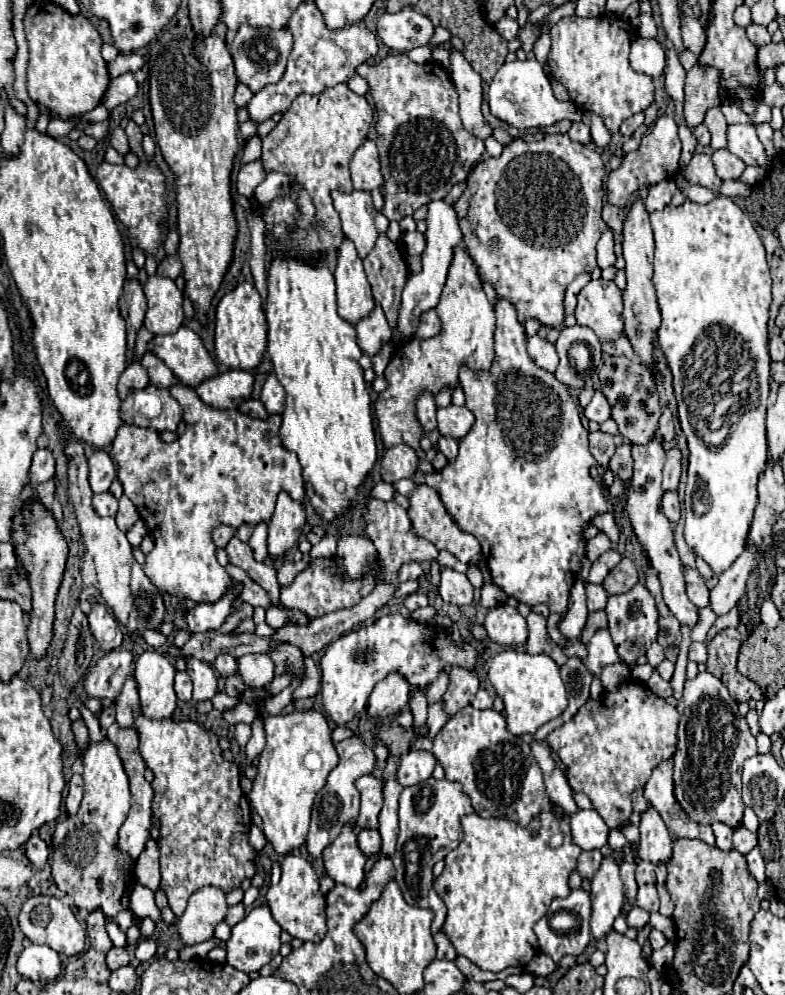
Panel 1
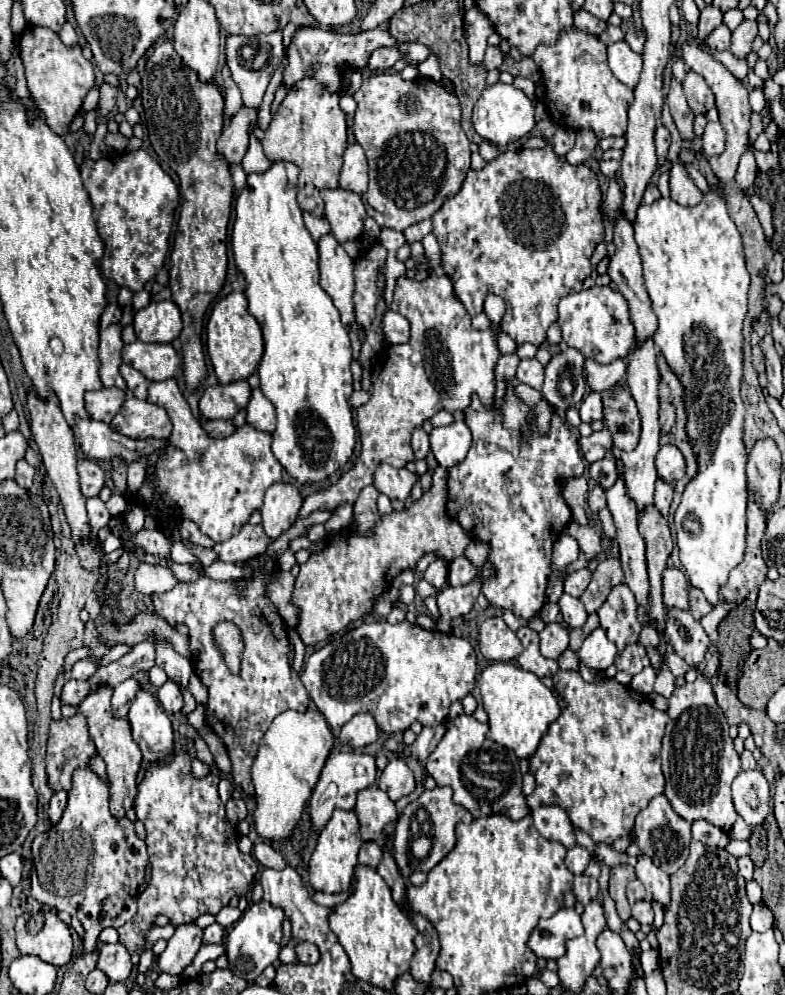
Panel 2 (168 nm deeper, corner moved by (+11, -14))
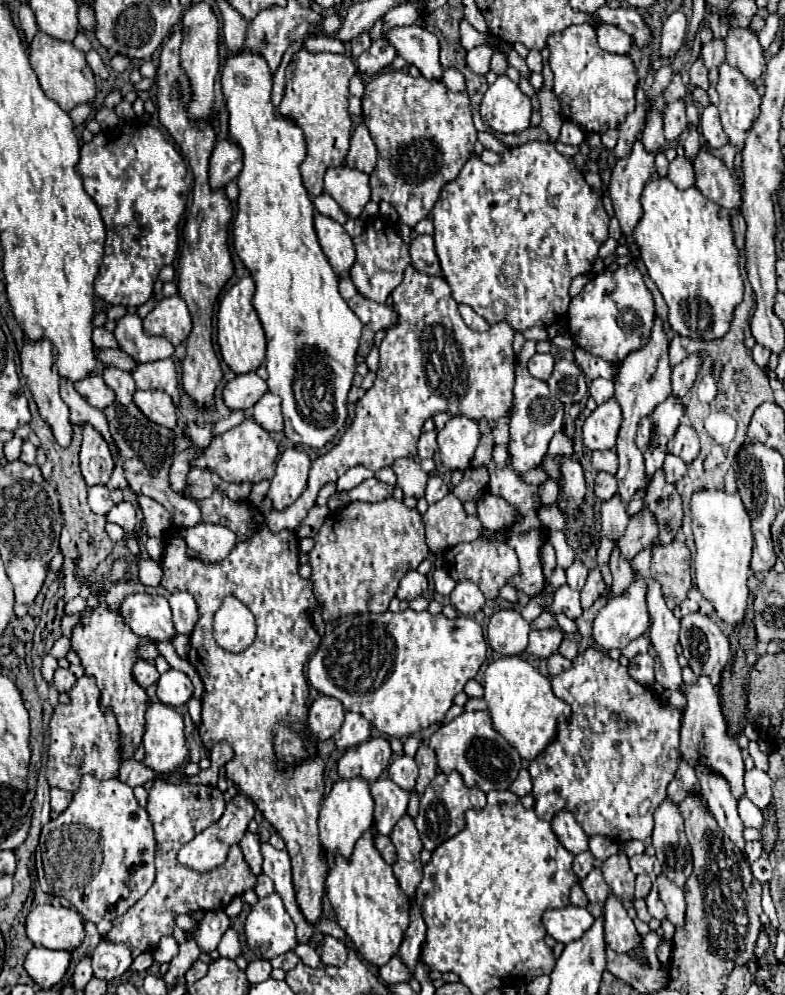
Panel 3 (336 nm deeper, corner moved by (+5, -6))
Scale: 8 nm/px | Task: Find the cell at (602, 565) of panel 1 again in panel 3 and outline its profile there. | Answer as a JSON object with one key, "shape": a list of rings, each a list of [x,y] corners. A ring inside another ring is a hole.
{"shape":[[[573,562],[573,564],[565,570],[565,574],[567,574],[567,584],[569,584],[571,588],[575,588],[575,590],[581,590],[581,588],[583,588],[583,584],[585,584],[585,580],[587,580],[587,568],[585,568],[583,562]]]}

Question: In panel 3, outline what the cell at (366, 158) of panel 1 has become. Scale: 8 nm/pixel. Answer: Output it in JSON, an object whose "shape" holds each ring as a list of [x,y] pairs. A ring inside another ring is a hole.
{"shape":[[[359,124],[351,136],[351,148],[347,152],[345,164],[349,168],[357,168],[361,172],[371,174],[377,162],[377,148],[369,136],[369,130],[365,124]]]}

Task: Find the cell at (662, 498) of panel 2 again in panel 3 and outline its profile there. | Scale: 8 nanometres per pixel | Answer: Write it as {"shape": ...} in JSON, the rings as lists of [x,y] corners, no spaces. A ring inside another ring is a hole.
{"shape":[[[669,454],[669,456],[665,458],[663,472],[665,472],[665,476],[667,476],[667,482],[675,484],[675,482],[679,482],[679,480],[685,476],[685,472],[687,472],[687,464],[685,464],[679,456]]]}

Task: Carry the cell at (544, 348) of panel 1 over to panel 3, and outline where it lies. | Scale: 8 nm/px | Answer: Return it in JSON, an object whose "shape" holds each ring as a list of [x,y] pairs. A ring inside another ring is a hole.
{"shape":[[[535,354],[531,360],[529,360],[529,372],[537,378],[537,380],[547,380],[553,372],[553,356],[551,354]]]}

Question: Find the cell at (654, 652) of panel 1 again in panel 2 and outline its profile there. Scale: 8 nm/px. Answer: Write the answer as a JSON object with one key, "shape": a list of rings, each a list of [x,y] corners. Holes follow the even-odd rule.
{"shape":[[[633,644],[623,650],[623,654],[615,660],[615,666],[617,670],[623,670],[633,676],[639,674],[645,666],[649,666],[649,656],[645,654],[645,648],[641,644]]]}

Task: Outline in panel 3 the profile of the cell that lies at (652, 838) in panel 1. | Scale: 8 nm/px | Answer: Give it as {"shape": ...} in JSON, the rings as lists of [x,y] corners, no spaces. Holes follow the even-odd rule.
{"shape":[[[661,874],[657,878],[657,890],[659,890],[659,896],[667,908],[667,920],[677,928],[677,926],[683,926],[685,922],[685,908],[687,908],[687,902],[685,902],[685,896],[683,896],[683,890],[675,886],[675,882],[667,880],[665,874]]]}

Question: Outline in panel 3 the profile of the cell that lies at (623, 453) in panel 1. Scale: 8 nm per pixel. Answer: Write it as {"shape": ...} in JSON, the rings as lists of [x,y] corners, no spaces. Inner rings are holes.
{"shape":[[[595,450],[591,462],[593,462],[595,470],[603,470],[609,474],[617,472],[617,452],[615,450],[603,450],[603,452]]]}

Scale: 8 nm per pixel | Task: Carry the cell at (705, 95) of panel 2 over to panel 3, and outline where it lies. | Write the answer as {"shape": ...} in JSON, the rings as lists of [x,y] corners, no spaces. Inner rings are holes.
{"shape":[[[697,58],[697,60],[693,62],[691,70],[689,70],[691,84],[693,84],[693,86],[699,86],[699,88],[703,88],[703,90],[707,90],[707,88],[709,88],[709,78],[707,78],[707,74],[709,74],[709,72],[707,72],[703,60]]]}

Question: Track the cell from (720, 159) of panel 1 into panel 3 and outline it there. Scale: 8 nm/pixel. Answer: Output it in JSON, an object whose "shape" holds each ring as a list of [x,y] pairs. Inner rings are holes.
{"shape":[[[723,62],[719,68],[717,92],[721,100],[717,108],[721,114],[723,130],[729,136],[729,142],[741,150],[747,138],[747,130],[759,116],[761,96],[757,94],[755,86],[727,62]]]}

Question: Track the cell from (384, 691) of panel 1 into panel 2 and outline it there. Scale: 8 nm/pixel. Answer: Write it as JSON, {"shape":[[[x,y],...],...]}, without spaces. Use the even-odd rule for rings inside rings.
{"shape":[[[369,712],[355,714],[339,732],[339,740],[343,744],[351,744],[353,748],[363,748],[367,744],[373,744],[379,736],[379,726]]]}

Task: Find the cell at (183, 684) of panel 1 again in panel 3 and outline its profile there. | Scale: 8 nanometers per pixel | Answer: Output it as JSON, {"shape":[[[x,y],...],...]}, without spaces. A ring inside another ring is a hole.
{"shape":[[[167,670],[157,680],[157,698],[167,706],[181,706],[193,696],[193,684],[185,672]]]}

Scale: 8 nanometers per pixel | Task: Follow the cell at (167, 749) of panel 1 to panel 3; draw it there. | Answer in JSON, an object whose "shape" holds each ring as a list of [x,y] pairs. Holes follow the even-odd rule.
{"shape":[[[163,780],[153,782],[147,800],[147,812],[157,840],[157,856],[155,856],[157,876],[151,890],[147,890],[147,894],[139,902],[135,902],[131,910],[127,910],[127,914],[113,920],[113,928],[105,934],[107,942],[115,944],[123,942],[131,950],[131,956],[137,958],[143,952],[153,952],[163,936],[173,934],[177,914],[189,914],[197,910],[199,912],[223,910],[233,898],[243,896],[243,892],[255,888],[255,876],[245,864],[239,846],[233,846],[229,850],[227,862],[223,866],[209,872],[197,872],[177,862],[177,852],[191,838],[195,838],[195,834],[217,822],[223,810],[225,810],[225,800],[219,788],[201,784],[167,784]]]}

